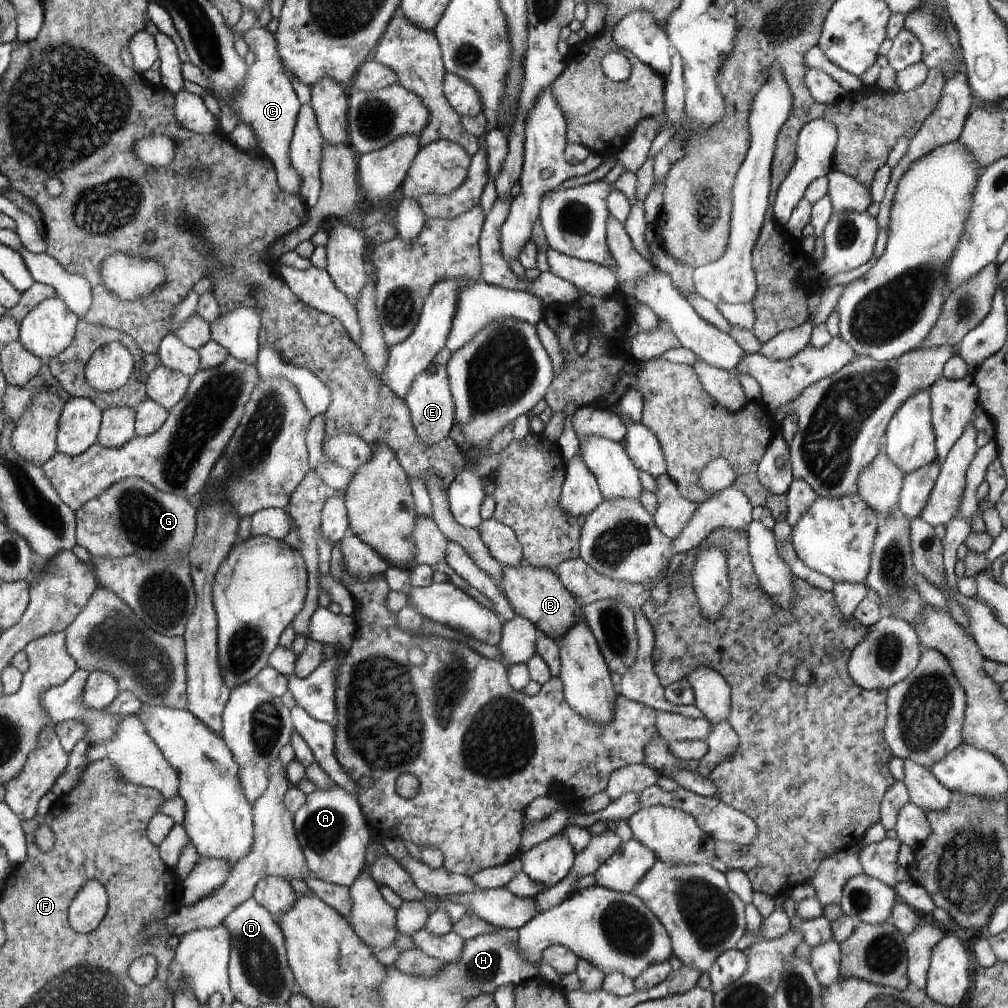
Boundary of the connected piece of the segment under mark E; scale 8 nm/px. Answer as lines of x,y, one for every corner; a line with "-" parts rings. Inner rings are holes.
447,347
442,349
434,360
430,363
430,366
426,367
414,378
410,390
408,390
408,396
404,398
404,402
408,407
410,413
410,420
412,426
416,430
416,434
420,436
420,440
424,442
424,446
431,447
432,444
444,440
448,437
454,426
454,401
450,392
450,386
448,386
448,375
446,372
446,364
450,360
450,350

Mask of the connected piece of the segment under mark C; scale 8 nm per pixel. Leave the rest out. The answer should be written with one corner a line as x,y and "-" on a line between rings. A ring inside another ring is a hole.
260,27
242,32
241,37
248,44
249,50
252,50
255,60
248,67
246,80
240,86
238,94
234,90
232,110
238,116
238,124
247,124
253,130
261,154
273,162
280,190
284,194
292,194
292,196
301,198
300,186
302,186
302,180
292,168
289,150
298,111
302,108
302,105
298,100
294,87
288,80
287,74
284,74
284,70
282,70
282,60
277,51
274,35
265,27

